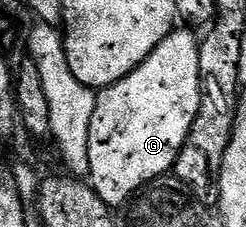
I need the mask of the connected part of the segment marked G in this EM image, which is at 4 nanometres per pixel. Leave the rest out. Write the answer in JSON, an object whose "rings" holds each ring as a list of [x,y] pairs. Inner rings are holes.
{"rings":[[[176,29],[132,73],[111,87],[97,92],[96,109],[92,113],[92,129],[88,133],[89,186],[111,209],[121,208],[134,194],[154,179],[163,178],[173,168],[176,157],[192,129],[192,121],[200,109],[202,78],[200,77],[200,39],[190,31]]]}

